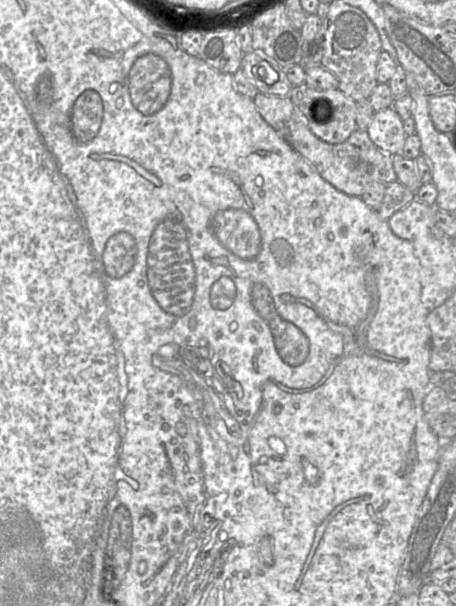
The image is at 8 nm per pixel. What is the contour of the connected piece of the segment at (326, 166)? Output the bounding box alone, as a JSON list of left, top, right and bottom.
[253,93,397,197]

